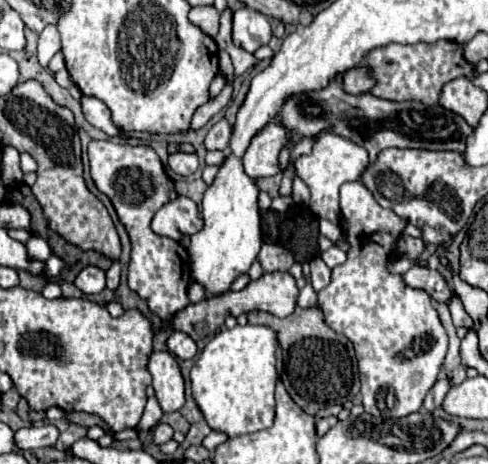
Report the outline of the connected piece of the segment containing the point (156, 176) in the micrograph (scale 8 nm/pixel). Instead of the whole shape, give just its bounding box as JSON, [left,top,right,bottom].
[89,141,191,321]

